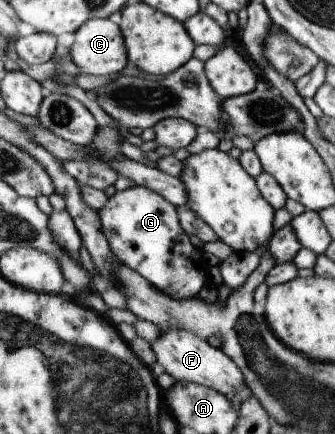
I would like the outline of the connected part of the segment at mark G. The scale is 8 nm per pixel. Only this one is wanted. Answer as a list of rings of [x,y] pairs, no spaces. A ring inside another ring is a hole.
[[[136,185],[125,190],[116,191],[110,197],[108,206],[104,206],[100,212],[100,220],[104,228],[104,234],[110,242],[112,252],[116,254],[120,263],[126,264],[136,270],[143,278],[146,278],[154,287],[158,287],[166,295],[177,300],[191,300],[197,298],[202,288],[209,284],[204,252],[194,247],[190,242],[190,236],[184,231],[179,220],[180,211],[174,207],[162,195],[149,190],[146,186]]]

